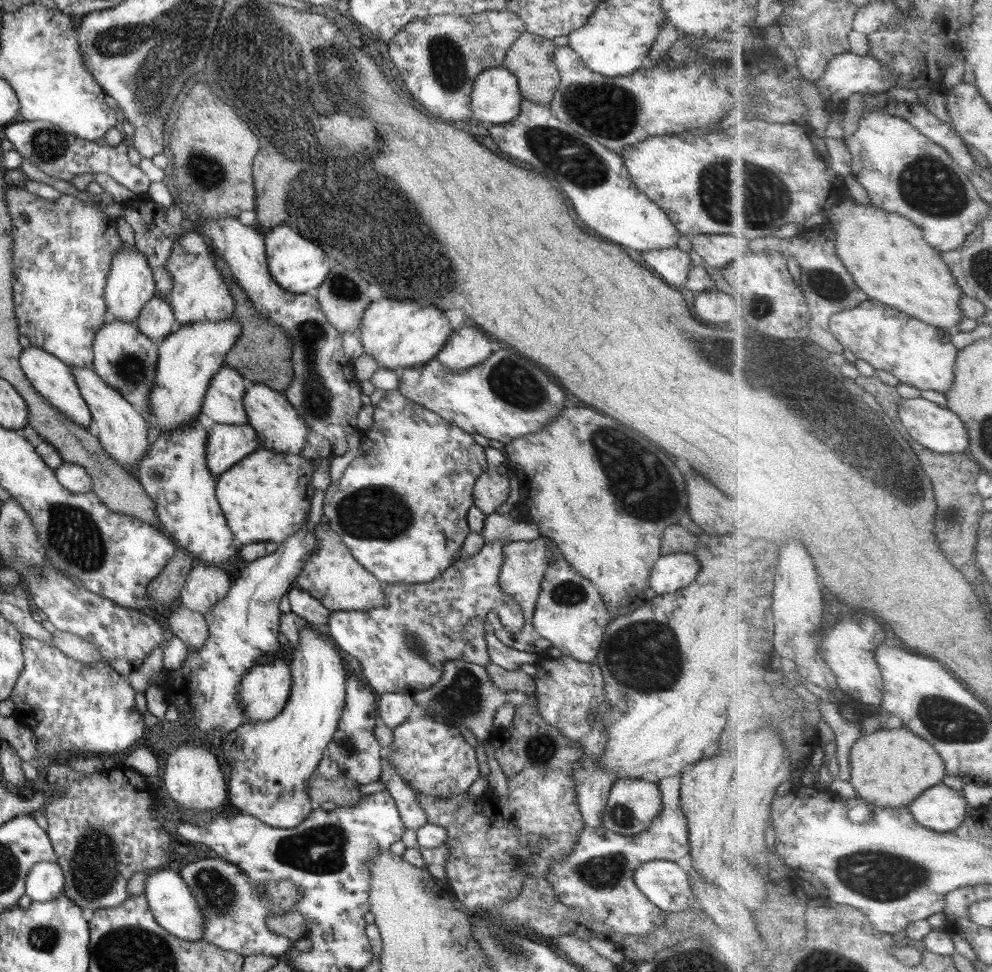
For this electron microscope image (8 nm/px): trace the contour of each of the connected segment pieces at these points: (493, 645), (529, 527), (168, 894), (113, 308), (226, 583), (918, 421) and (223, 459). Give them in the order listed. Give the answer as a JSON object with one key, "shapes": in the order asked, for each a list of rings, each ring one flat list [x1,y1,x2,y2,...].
{"shapes":[[[486,633,485,641,490,661,506,670,520,669,521,664,536,664,538,653,519,651,506,646,495,634]],[[491,512,484,519,482,537,486,543,494,544,494,541,534,541,540,538,538,525,530,520,515,521,508,515,500,515]],[[176,867,169,869,160,868,158,872,152,872,146,879,143,888,148,907,150,907,150,911,154,915,154,921,158,925,176,938,182,938,182,940,188,942,202,940,206,917,200,913,200,907,196,905,196,900,190,894,190,887,180,877]],[[123,243,123,248,113,256,103,296,109,318,134,323,146,302,156,294,156,289,153,270,147,263,144,253,137,250,137,247,130,249,127,244]],[[196,561,181,590,181,606,206,614,219,600,226,598,231,586,232,580,224,569]],[[904,398,900,400,900,415,903,420,903,424,910,432,910,435,918,442,921,442,924,446,935,450,936,452,942,452,942,454,948,454,948,452,966,452,970,450,970,431,968,431,968,425,962,419,962,416,928,400,928,398]],[[214,424,206,436,206,467,214,476,222,475,261,446,252,426]]]}

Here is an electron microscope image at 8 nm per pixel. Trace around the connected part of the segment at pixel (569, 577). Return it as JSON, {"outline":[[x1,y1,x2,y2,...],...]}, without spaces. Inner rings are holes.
{"outline":[[550,547,549,552,551,552,549,556,553,561,546,567,546,572,542,577,540,594,533,612,534,628,542,638,551,642,552,647,558,648,562,655,578,659,580,662,594,663,597,660,597,654,603,641,603,634,613,618,594,583,584,578,564,558,558,547]]}

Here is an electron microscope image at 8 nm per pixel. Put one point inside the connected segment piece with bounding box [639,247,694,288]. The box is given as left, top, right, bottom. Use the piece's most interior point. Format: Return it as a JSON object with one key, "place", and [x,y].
{"place":[672,264]}

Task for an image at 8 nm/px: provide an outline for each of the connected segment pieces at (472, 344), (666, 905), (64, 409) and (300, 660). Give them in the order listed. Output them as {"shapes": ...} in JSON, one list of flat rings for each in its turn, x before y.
{"shapes":[[[463,326,449,334,435,356,451,371,463,371,484,362,494,351,492,340,476,327]],[[672,861,645,862,633,875,634,883,646,899,666,913,691,909,694,893,688,878,687,872]],[[30,345,29,348,21,352,19,358,20,366,30,381,30,384,38,391,42,397,46,398,50,405,60,410,62,415,70,418,70,421,78,424,79,426,86,427,92,422,92,414,88,405,82,395,80,389,74,380,74,375,71,373,70,367,53,354,38,348,36,345]],[[310,625,299,630,299,641,289,660,291,689,286,706,272,720,242,723,223,738,221,758,230,770,227,800,242,814,251,814,274,828,294,828,313,809,307,793,308,779,316,773,319,760,326,754,328,742,338,728,345,705,345,688,348,672,337,644]]]}

